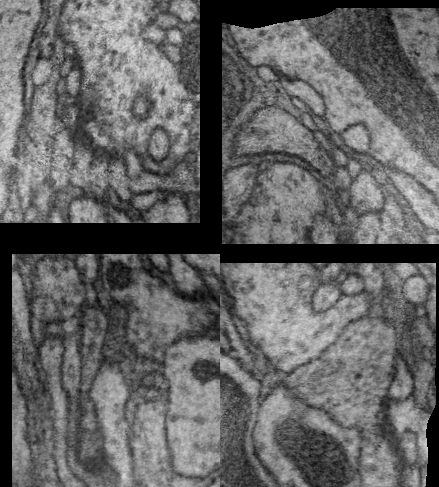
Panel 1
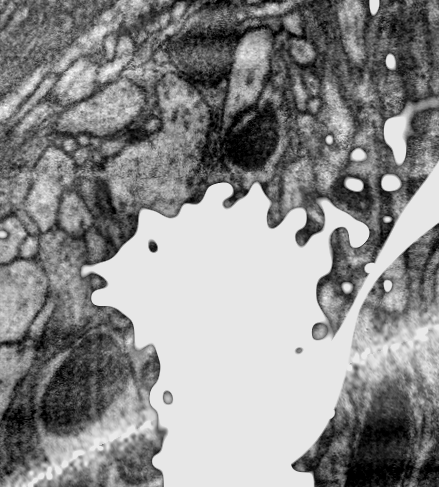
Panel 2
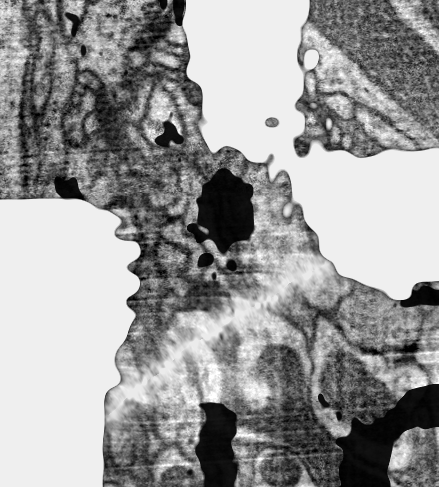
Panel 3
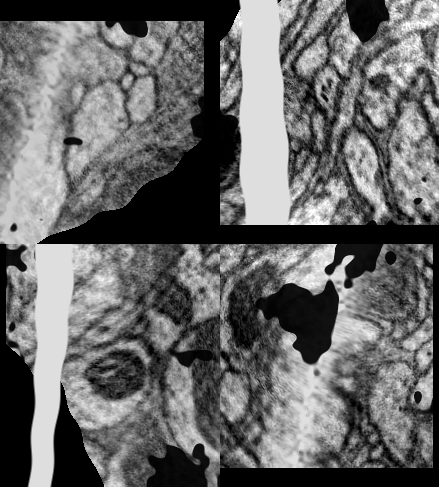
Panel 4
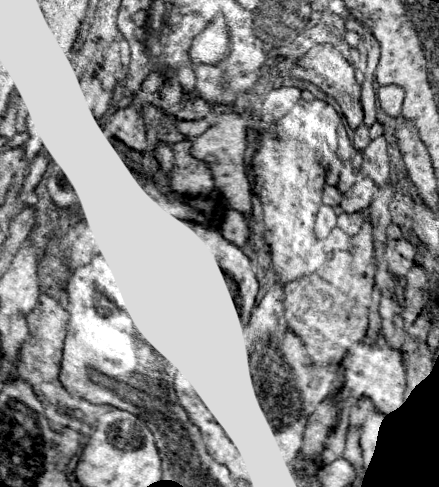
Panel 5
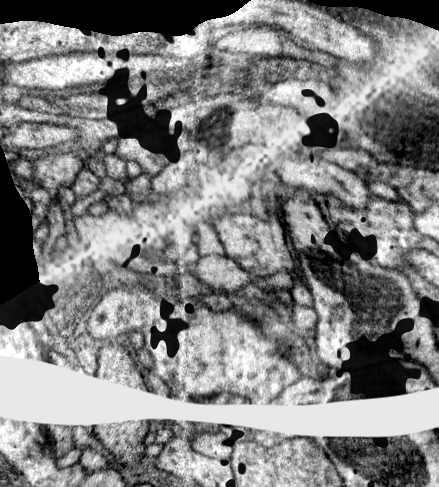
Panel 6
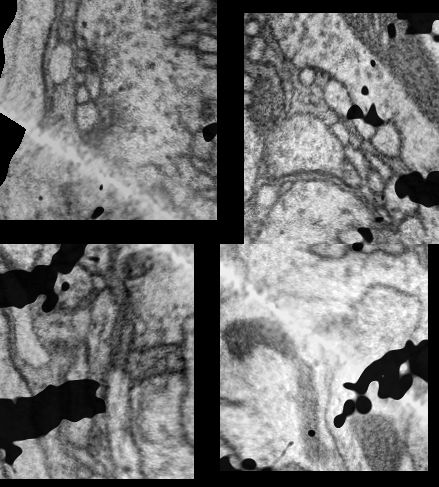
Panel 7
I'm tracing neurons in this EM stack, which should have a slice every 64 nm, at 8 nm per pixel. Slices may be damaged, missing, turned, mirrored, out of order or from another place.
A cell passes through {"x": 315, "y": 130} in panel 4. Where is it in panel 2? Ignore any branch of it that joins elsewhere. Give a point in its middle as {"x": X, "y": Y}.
{"x": 362, "y": 322}

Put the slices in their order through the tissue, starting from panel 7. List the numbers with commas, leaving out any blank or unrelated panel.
7, 1, 5, 3, 6, 2, 4

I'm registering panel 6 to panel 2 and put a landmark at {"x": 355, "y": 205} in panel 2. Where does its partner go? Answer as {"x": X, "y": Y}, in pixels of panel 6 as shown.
{"x": 228, "y": 118}

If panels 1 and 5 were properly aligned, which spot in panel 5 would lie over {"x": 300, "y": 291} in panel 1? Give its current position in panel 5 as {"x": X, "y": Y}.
{"x": 312, "y": 196}

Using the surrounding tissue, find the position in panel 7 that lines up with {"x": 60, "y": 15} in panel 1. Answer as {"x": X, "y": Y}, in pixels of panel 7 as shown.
{"x": 73, "y": 10}

